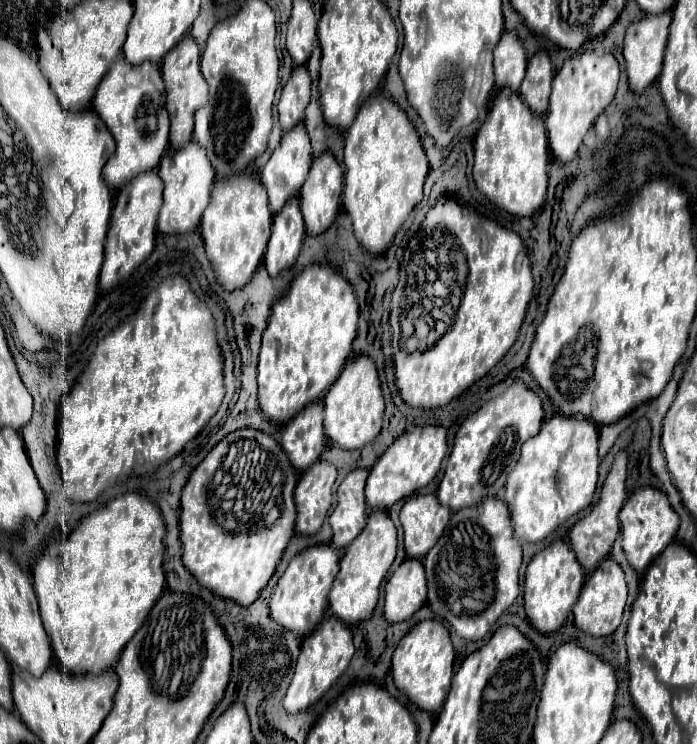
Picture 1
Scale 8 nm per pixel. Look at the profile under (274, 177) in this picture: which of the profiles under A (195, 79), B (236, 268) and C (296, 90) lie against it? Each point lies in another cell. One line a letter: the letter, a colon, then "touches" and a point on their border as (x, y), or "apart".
A: apart
B: touches (266, 193)
C: touches (293, 127)

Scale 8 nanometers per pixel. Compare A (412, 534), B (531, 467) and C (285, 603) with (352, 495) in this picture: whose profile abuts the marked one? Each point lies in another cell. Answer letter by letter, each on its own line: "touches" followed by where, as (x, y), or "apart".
A: apart
B: apart
C: touches (335, 547)

